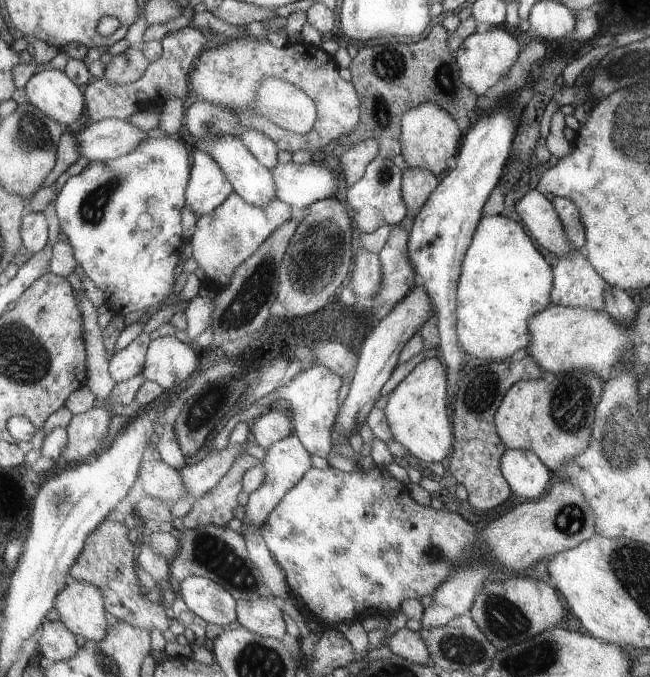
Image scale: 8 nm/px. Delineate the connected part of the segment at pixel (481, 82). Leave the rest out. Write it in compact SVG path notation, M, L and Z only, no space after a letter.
M491 28L491 30L477 30L475 34L467 36L457 52L453 54L457 58L457 68L461 68L461 82L473 90L477 94L477 98L481 98L495 82L499 82L499 78L503 74L507 74L507 70L511 68L511 64L515 62L515 58L519 56L519 44L513 38L513 34L509 34L505 28Z

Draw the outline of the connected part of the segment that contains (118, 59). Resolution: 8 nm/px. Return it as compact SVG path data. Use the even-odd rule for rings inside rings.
M137 46L137 48L127 48L123 54L115 56L113 62L107 66L105 72L105 80L113 82L113 84L129 84L129 82L137 82L143 78L143 74L149 70L153 62L145 56L145 52Z

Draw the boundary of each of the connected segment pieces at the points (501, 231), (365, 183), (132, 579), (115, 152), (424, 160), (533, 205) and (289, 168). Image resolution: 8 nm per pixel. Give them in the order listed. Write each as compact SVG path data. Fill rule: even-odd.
M505 216L481 218L477 232L473 234L473 244L465 254L461 278L457 282L455 326L461 352L465 352L467 356L475 356L483 362L505 362L511 358L513 352L529 350L529 322L533 320L533 314L541 314L547 304L551 304L551 268L535 250L523 228Z
M373 158L367 166L363 176L347 188L343 200L347 202L347 206L353 208L353 212L359 212L361 208L375 208L381 212L385 224L391 226L399 226L403 222L403 218L407 216L407 208L405 208L405 198L401 196L401 186L403 186L403 176L405 172L401 172L401 168L397 168L397 164L393 164L389 158L381 160L381 158Z
M105 520L91 536L87 538L83 554L77 558L77 562L71 568L71 576L81 582L89 582L105 592L107 612L117 620L127 620L135 626L147 628L147 630L159 630L165 632L167 628L175 628L175 622L171 622L165 614L165 604L153 604L145 598L147 590L141 586L137 576L137 558L139 548L131 544L129 540L129 528L125 524L115 524L113 520Z
M103 120L77 134L77 146L83 158L89 162L107 162L117 160L133 152L147 132L133 126L129 120Z
M423 102L421 106L415 106L401 118L399 144L401 144L401 156L405 160L405 170L425 168L433 172L433 176L439 176L445 170L445 160L457 152L459 138L461 138L461 132L455 126L453 116L441 110L441 106L437 106L435 102Z
M529 190L517 204L515 212L521 218L525 230L533 240L555 256L563 256L573 250L573 244L565 238L565 228L557 210L551 202L539 194L539 190Z
M279 162L273 168L273 178L277 184L277 198L299 210L307 210L311 204L327 198L337 198L337 174L327 166L315 164L293 164Z

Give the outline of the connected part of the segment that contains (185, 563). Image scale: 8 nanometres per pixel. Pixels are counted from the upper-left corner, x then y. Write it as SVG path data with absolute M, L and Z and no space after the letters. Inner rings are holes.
M199 524L197 528L177 528L179 540L181 540L181 552L177 554L173 564L173 578L179 582L201 576L217 582L229 594L235 596L235 600L257 600L257 598L275 598L273 592L265 586L263 574L259 568L251 562L251 556L247 550L247 542L243 534L237 534L229 526L217 526L217 524ZM237 540L237 544L235 544Z

